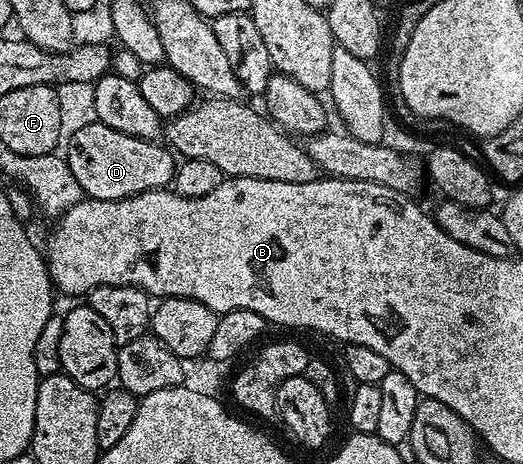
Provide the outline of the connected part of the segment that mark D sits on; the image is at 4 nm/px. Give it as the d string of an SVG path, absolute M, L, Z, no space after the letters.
M91 122L73 133L66 151L70 170L87 198L119 201L138 193L159 191L173 182L178 163L163 142L130 137L130 133L118 133L118 129L110 129L105 123Z

